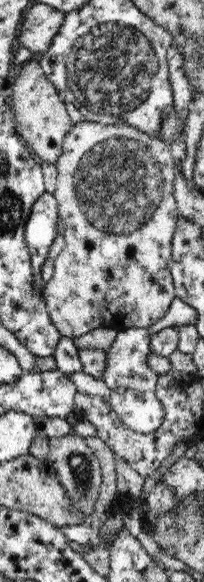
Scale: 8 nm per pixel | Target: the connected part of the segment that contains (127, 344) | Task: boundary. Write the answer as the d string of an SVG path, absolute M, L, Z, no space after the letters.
M150 327L118 330L115 342L108 350L108 363L104 372L104 381L110 390L111 412L117 413L131 430L145 436L161 426L166 413L156 394L157 373L147 365L151 335Z

